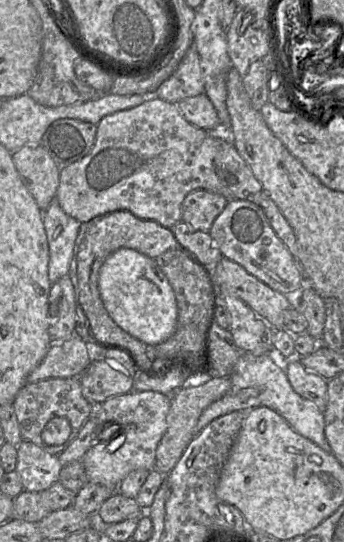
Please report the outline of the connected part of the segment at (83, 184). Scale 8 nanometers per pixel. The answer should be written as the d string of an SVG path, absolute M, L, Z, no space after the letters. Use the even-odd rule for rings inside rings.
M154 97L144 101L142 104L136 107L117 111L115 113L104 116L96 125L96 127L97 130L95 142L90 152L80 160L61 167L59 173L59 185L55 194L55 197L63 211L79 222L88 222L95 217L106 215L116 210L127 210L140 219L154 220L164 227L172 228L181 220L182 202L186 195L193 190L204 189L214 193L222 194L228 200L234 199L231 198L231 194L221 183L219 177L216 174L214 166L214 157L219 150L219 145L221 142L231 141L230 138L224 132L207 132L190 124L182 116L176 104L167 102L158 97Z

